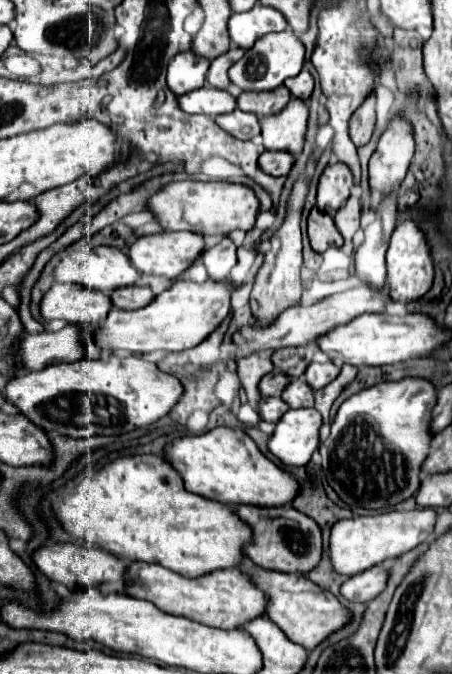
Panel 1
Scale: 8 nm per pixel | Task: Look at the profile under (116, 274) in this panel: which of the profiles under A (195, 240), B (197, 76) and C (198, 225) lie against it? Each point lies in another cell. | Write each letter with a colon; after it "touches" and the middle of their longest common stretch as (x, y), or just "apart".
A: touches (132, 265)
B: apart
C: apart

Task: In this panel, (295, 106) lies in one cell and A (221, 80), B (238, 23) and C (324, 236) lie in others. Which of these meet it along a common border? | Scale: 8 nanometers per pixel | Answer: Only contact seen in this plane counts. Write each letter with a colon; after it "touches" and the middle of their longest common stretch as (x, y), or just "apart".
A: apart
B: apart
C: apart

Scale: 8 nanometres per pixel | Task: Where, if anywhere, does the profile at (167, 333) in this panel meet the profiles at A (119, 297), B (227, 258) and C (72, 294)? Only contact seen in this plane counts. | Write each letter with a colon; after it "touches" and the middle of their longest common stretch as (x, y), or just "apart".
A: touches (133, 309)
B: touches (216, 281)
C: touches (104, 319)

